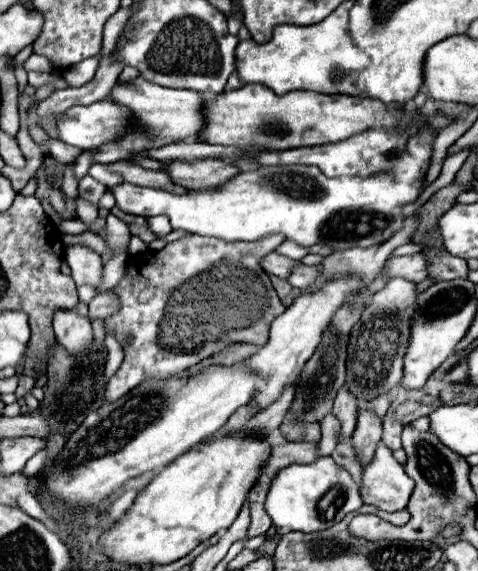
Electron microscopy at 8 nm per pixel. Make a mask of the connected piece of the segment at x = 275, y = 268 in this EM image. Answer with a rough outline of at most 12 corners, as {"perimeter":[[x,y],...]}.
{"perimeter":[[270,252],[260,260],[266,274],[286,278],[298,262]]}

